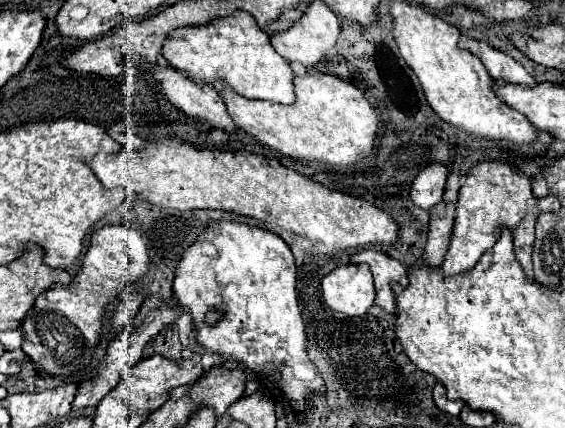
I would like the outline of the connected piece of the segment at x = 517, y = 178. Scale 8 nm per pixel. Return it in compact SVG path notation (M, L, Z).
M487 161L473 167L467 173L463 187L459 189L451 247L445 255L441 271L449 277L449 275L461 275L473 269L479 257L495 245L503 229L515 231L519 227L519 223L527 217L533 203L535 203L535 197L531 193L531 181L511 165L499 163L499 161Z

